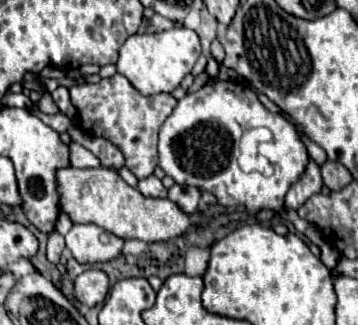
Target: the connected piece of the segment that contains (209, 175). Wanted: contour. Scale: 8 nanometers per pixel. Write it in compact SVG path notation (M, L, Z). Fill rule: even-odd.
M222 80L208 82L178 102L174 112L160 126L158 156L160 168L166 176L174 178L176 184L208 190L222 206L228 208L242 204L246 206L248 214L256 214L262 208L280 212L284 208L284 196L290 184L302 176L308 162L306 146L300 142L298 132L288 120L284 120L280 114L272 114L248 86ZM258 126L266 126L274 134L272 142L266 144L266 158L274 168L270 176L260 172L246 174L236 162L242 134Z

